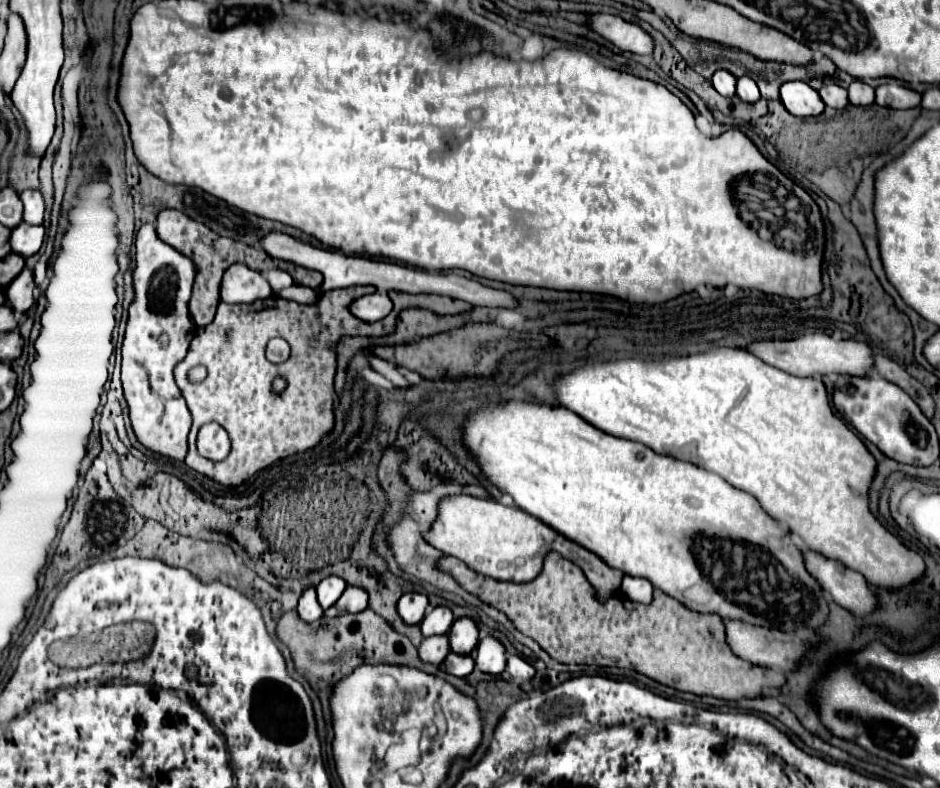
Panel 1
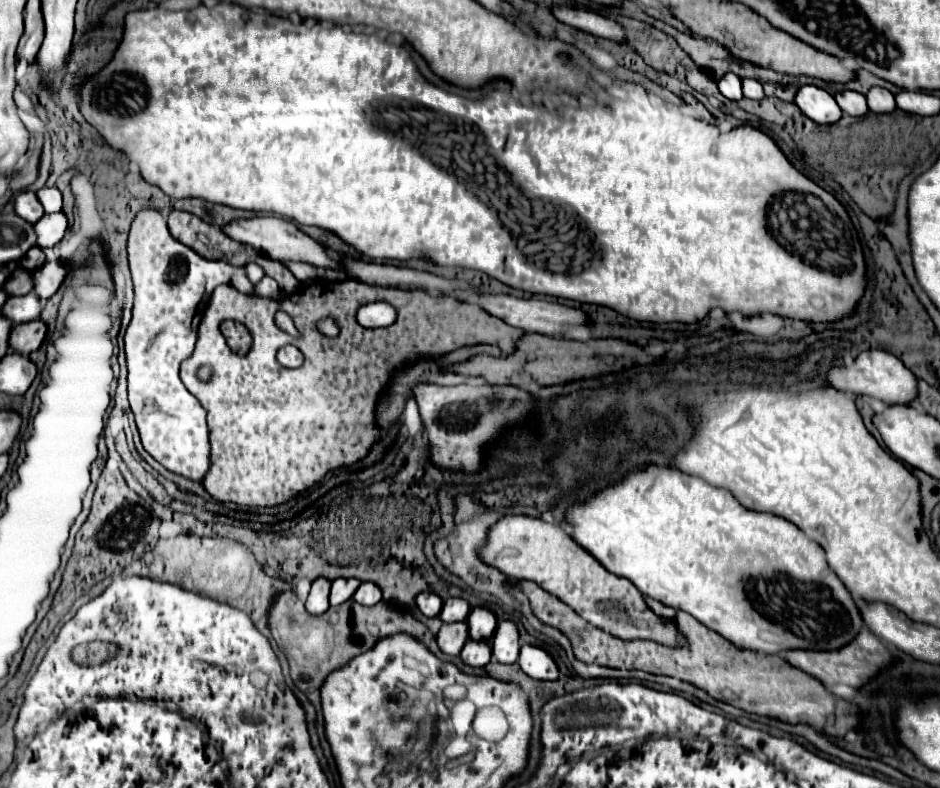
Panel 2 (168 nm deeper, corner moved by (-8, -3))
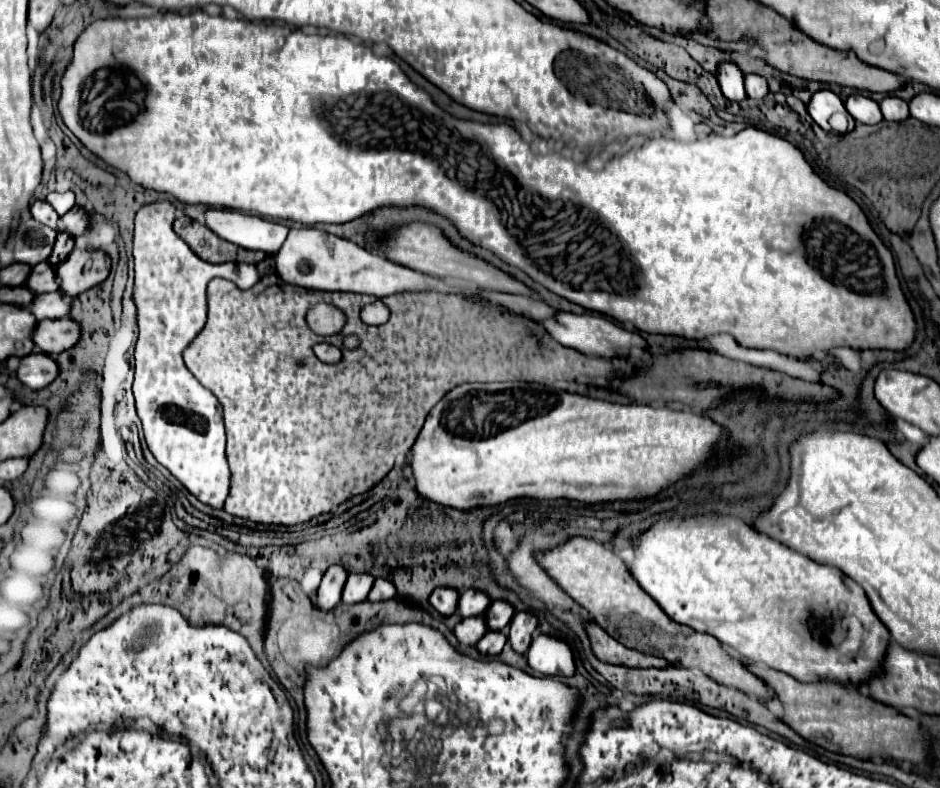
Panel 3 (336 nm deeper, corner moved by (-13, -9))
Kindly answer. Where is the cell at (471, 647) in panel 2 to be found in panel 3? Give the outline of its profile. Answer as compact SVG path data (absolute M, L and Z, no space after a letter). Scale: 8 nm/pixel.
M487 631L483 635L483 639L477 643L477 649L483 655L499 655L503 651L505 643L507 643L507 635L505 633L491 633L491 631Z

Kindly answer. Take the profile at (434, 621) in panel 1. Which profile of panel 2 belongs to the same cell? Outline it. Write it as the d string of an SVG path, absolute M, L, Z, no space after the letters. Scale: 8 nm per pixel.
M448 599L444 601L444 607L438 617L442 619L442 623L458 623L458 621L466 621L468 613L470 609L464 599Z

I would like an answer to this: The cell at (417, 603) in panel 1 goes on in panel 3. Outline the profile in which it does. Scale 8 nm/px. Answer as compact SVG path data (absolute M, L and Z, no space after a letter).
M435 589L435 593L431 593L429 601L441 615L453 615L457 611L459 593L457 593L457 589Z

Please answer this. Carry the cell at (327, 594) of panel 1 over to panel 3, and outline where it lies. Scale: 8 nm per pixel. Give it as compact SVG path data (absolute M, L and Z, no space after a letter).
M351 573L345 583L345 589L343 589L343 603L349 605L349 603L365 601L373 587L373 581L375 581L375 577L367 575L367 573Z

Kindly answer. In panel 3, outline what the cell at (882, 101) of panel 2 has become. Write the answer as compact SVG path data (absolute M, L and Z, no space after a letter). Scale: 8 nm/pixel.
M887 95L881 101L881 113L887 121L905 121L909 117L909 103L897 95Z

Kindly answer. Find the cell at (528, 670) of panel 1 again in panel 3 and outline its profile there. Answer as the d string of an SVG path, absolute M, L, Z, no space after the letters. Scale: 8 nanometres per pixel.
M537 635L527 651L529 665L549 677L571 677L575 673L575 661L571 647L557 637Z

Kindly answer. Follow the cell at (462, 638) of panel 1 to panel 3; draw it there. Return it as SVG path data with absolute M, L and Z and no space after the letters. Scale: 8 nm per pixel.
M493 601L489 605L489 609L485 611L485 619L487 619L487 625L489 629L493 631L501 631L509 625L513 617L513 607L507 603L507 601Z

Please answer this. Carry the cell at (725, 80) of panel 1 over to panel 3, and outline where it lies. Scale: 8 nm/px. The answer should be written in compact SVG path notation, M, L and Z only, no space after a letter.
M719 63L717 81L727 99L743 101L747 97L745 87L743 87L743 73L735 63Z

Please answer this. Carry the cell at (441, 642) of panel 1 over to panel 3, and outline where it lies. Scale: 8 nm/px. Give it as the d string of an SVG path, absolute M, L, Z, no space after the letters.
M467 617L453 631L461 643L475 645L489 629L487 629L487 623L483 621L483 617Z

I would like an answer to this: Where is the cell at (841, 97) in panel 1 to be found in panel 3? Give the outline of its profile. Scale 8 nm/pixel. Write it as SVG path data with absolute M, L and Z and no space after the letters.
M853 93L847 101L845 101L845 107L849 111L849 115L859 121L859 123L865 123L865 125L877 125L883 115L881 115L881 109L879 109L879 103L875 103L873 99L861 95L861 93Z

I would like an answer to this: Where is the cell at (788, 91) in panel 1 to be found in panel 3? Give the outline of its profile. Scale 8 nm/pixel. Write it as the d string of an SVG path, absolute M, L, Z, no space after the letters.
M821 89L817 91L811 101L809 101L809 115L813 117L813 121L825 129L825 131L831 131L831 125L829 125L829 117L833 113L843 113L847 115L847 109L843 105L843 101L829 89Z

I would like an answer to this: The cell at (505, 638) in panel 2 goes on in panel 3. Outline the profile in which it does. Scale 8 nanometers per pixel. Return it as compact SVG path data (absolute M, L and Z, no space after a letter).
M521 611L517 613L511 623L509 623L509 645L517 651L517 653L527 653L529 645L531 645L531 635L537 629L537 617L529 611Z

